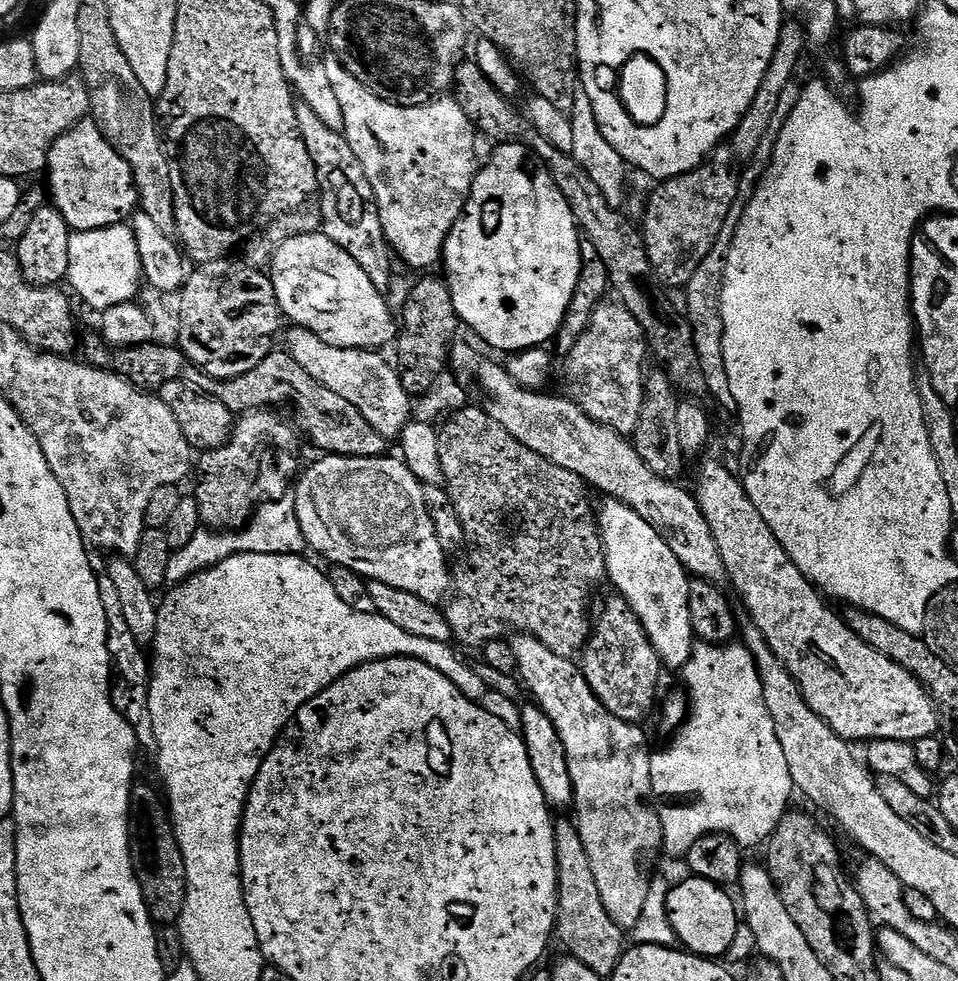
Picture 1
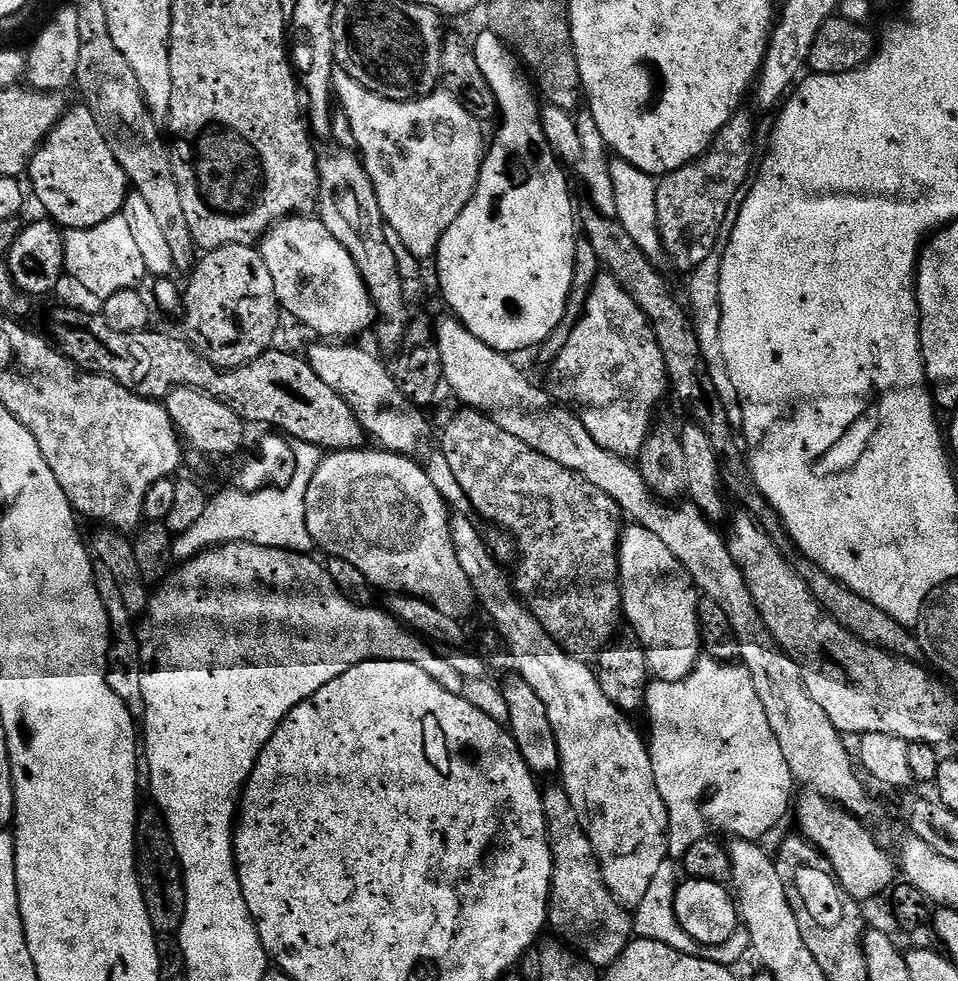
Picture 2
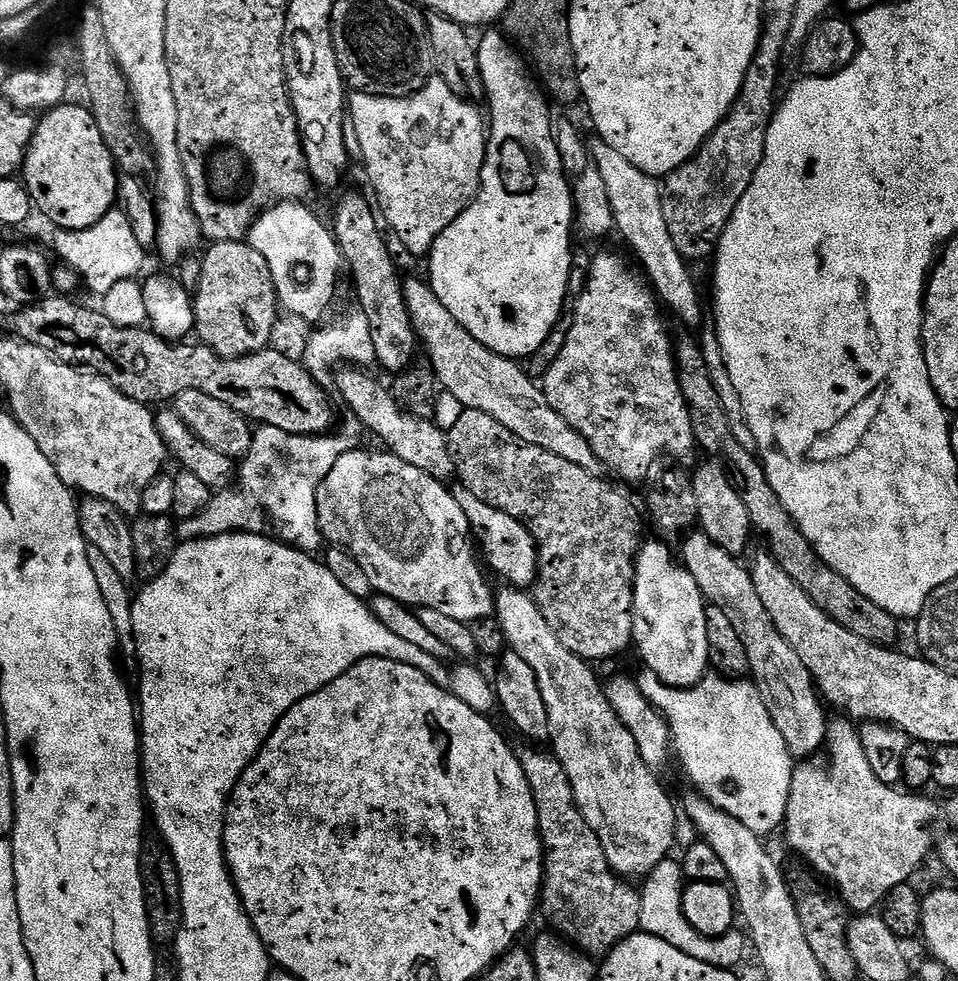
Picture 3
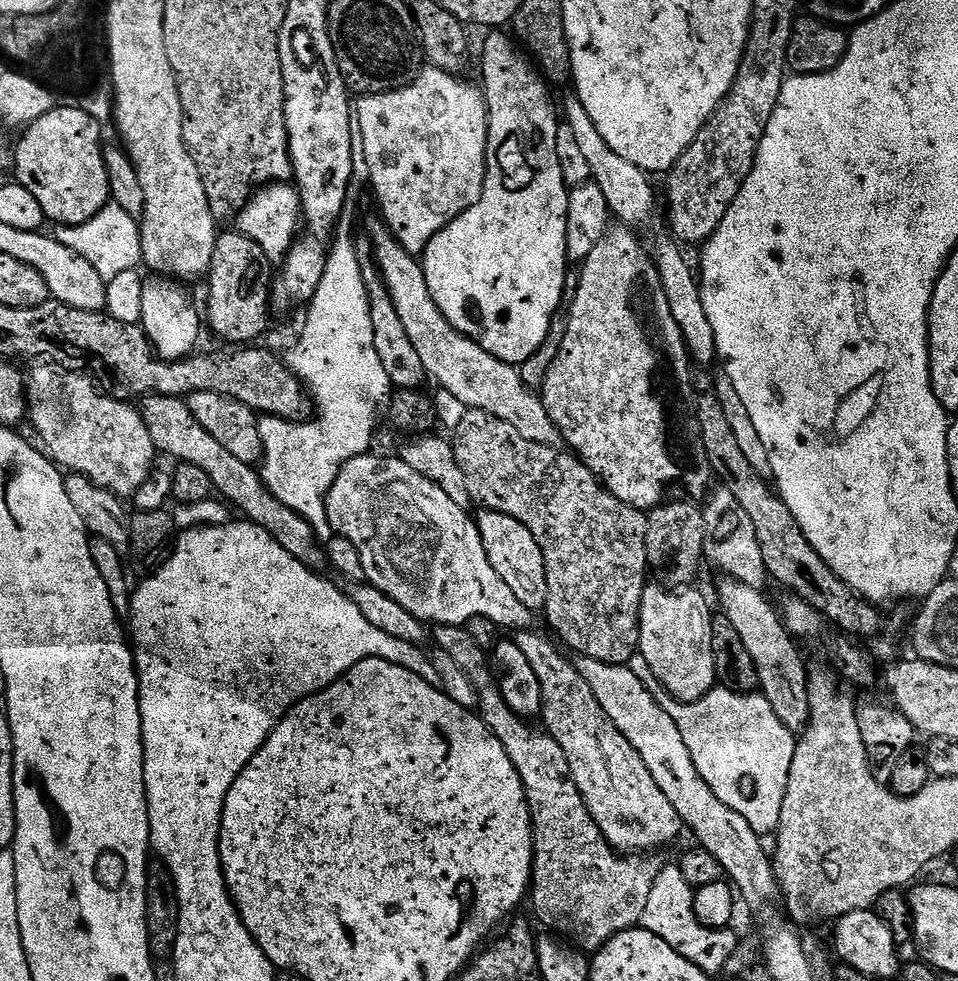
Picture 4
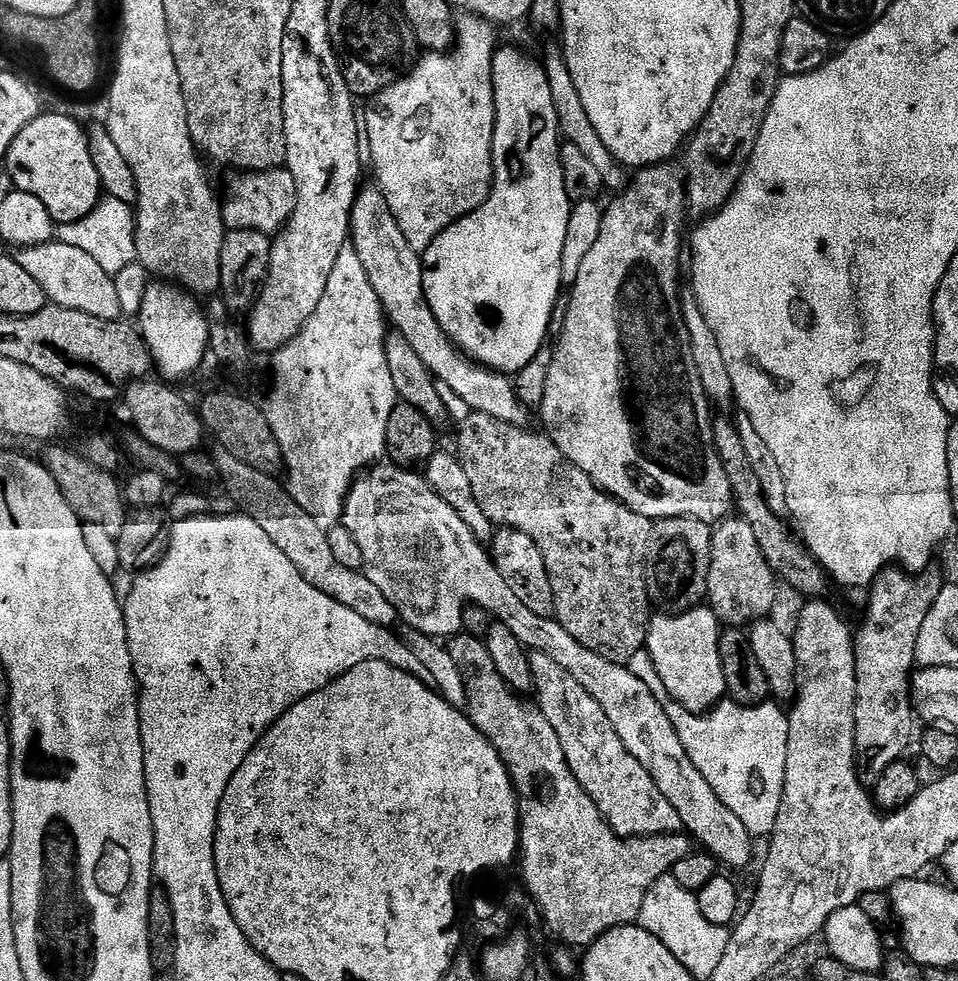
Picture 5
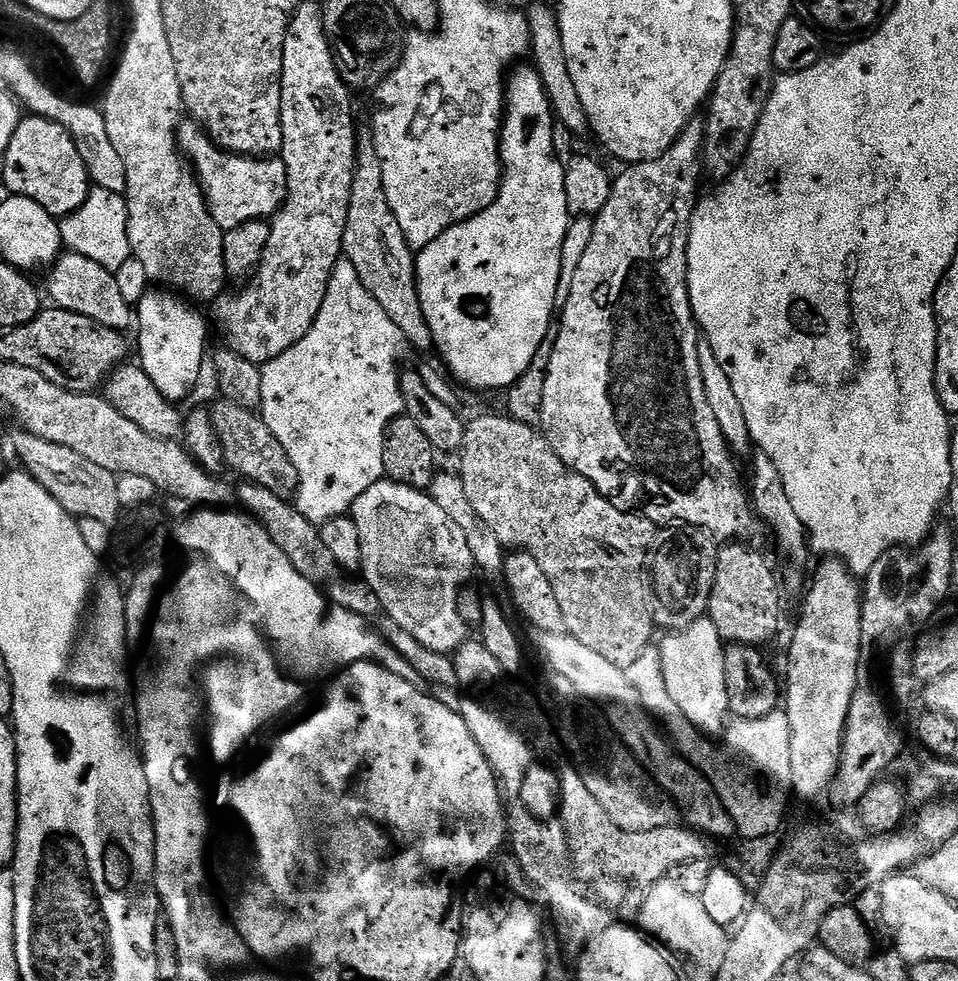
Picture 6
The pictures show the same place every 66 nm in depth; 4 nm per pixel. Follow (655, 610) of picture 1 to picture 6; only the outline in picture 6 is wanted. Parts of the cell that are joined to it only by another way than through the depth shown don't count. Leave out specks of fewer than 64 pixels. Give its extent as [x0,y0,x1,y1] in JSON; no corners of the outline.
[658,618,730,738]

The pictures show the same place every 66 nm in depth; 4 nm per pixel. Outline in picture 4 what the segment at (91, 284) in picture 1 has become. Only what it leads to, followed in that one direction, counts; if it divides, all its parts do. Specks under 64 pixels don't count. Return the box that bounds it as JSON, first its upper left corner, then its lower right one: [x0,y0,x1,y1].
[55,203,142,281]

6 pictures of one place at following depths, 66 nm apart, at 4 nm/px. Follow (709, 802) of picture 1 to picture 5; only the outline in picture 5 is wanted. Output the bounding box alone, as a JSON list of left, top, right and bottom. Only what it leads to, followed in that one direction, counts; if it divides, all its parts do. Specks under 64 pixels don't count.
[626,651,788,838]

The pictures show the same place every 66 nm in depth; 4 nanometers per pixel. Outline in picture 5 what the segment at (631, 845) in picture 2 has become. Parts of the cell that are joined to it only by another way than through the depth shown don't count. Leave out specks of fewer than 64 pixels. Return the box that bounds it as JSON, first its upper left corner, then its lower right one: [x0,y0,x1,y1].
[530,653,684,838]

